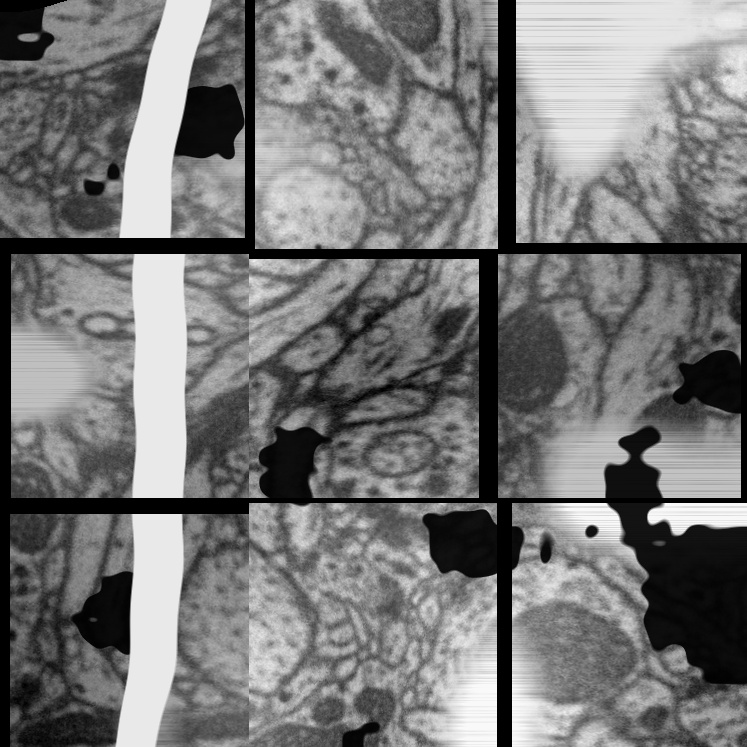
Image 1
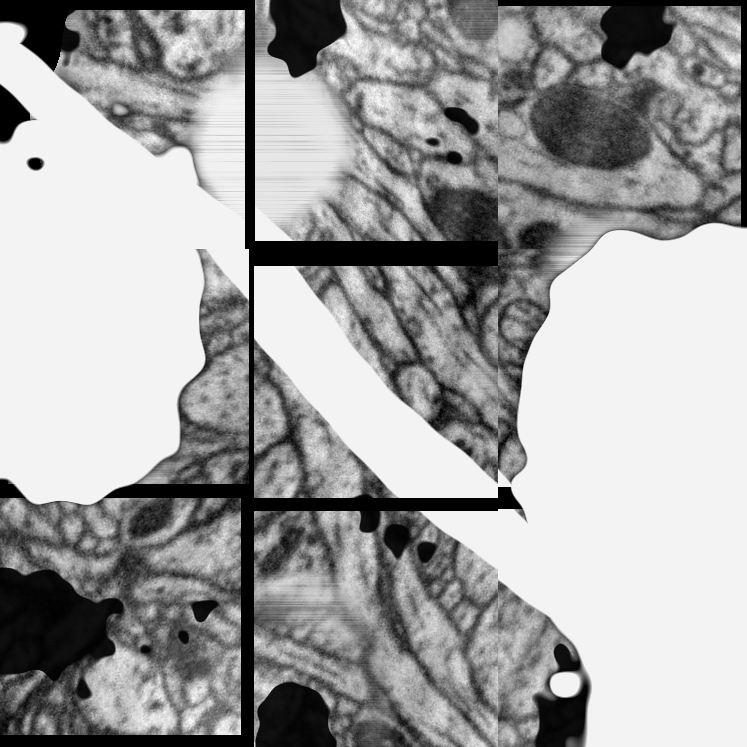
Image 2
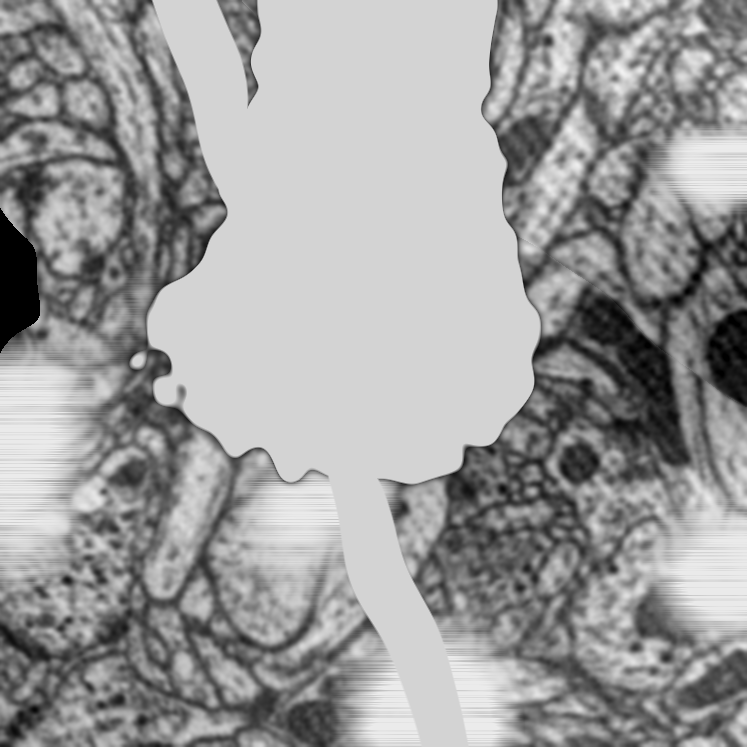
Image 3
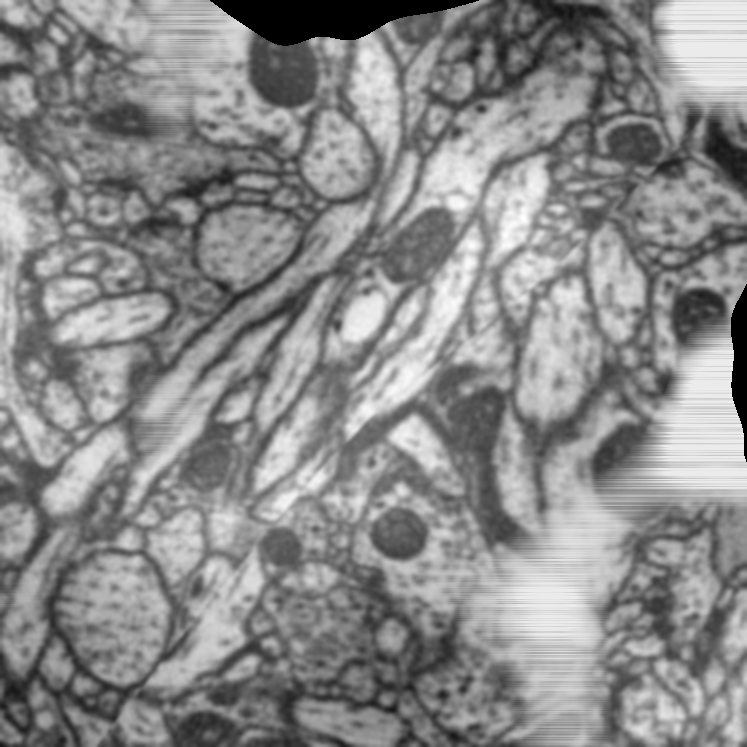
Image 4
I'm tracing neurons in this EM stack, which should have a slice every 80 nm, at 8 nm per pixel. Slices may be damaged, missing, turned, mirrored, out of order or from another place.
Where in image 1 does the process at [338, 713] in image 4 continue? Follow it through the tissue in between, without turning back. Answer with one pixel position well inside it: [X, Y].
[435, 727]

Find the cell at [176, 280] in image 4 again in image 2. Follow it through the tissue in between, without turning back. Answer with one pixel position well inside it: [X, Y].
[197, 445]

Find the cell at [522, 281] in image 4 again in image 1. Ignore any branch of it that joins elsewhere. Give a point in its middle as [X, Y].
[549, 278]

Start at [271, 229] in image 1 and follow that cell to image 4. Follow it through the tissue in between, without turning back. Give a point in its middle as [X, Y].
[244, 242]

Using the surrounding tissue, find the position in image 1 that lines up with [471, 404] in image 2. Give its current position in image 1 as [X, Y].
[297, 404]

